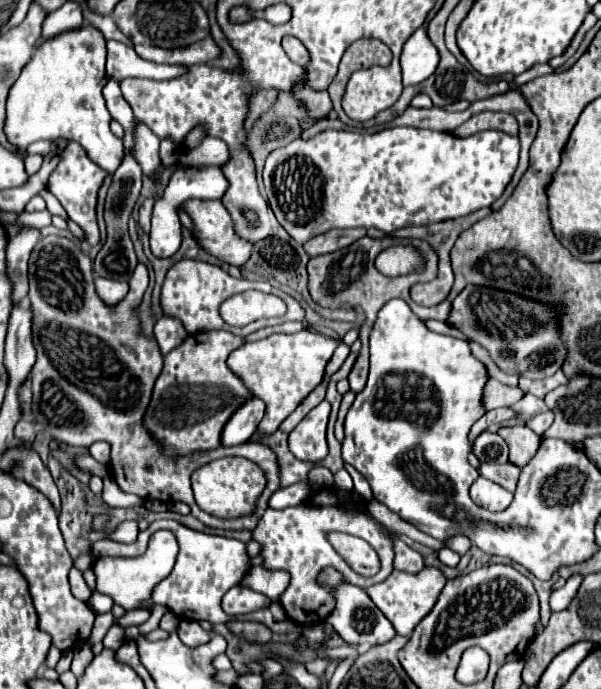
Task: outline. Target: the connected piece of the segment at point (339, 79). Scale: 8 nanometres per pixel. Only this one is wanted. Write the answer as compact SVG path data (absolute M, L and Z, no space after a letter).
M359 39L359 41L355 41L345 51L345 55L341 59L341 65L339 65L339 73L335 75L331 87L327 89L329 93L333 89L333 95L331 95L333 103L337 103L337 95L343 91L343 83L347 83L347 79L353 71L363 69L363 67L371 67L371 65L377 65L377 63L387 63L387 61L389 64L391 59L390 49L377 39Z

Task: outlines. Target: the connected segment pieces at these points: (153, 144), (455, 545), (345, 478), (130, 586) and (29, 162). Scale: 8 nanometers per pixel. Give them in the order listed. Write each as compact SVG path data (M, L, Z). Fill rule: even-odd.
M137 123L137 129L135 129L135 157L141 163L145 177L153 177L159 173L161 169L159 139L143 123Z
M453 537L453 539L447 541L447 547L453 549L453 551L457 551L459 555L465 555L465 553L469 551L471 543L469 543L469 539L465 539L465 537Z
M341 469L335 473L335 487L339 487L341 491L353 491L353 481L351 481L351 475Z
M157 531L149 541L149 549L139 557L97 557L93 563L93 571L97 577L95 589L99 593L109 595L117 605L123 609L141 609L141 603L145 609L153 605L151 593L161 579L169 575L177 559L177 539L173 537L171 531Z
M28 154L24 158L25 170L29 176L35 174L41 168L43 163L43 157L40 155L30 155Z

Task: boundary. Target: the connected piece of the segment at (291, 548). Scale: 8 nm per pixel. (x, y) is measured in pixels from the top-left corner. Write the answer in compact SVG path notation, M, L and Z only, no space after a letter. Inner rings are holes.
M299 505L299 507L291 507L291 509L283 509L283 511L268 508L253 531L253 539L263 545L263 559L265 559L267 569L271 569L271 571L283 569L283 571L291 573L291 583L289 583L287 591L281 595L279 603L285 609L287 617L299 625L325 621L325 617L335 607L331 589L325 589L317 581L317 575L325 567L337 569L345 581L351 581L353 585L363 587L363 589L367 589L375 583L381 583L393 571L393 541L391 541L393 531L387 529L385 525L381 525L371 515L358 511L347 511L347 509L339 509L339 507L313 507L313 505ZM327 531L343 531L343 533L351 533L351 535L357 535L357 537L369 541L380 558L381 567L378 573L371 579L357 575L349 567L349 563L331 547L331 543L327 541Z

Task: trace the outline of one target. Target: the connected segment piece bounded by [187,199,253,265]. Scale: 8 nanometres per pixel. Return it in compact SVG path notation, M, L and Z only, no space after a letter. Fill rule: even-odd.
M191 199L187 203L187 213L193 217L197 237L203 239L199 243L203 243L207 253L229 265L243 265L249 259L253 243L235 233L235 223L221 201Z

